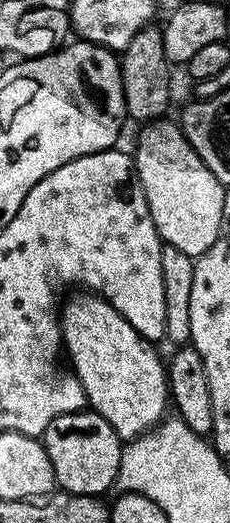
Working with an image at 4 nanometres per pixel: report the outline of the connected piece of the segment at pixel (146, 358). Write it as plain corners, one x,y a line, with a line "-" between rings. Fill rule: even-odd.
82,291
79,297
63,304
60,309
60,338
64,353
70,356
70,365
74,368
77,384
81,392
90,400
89,408
98,413
123,439
139,437
141,433
149,433
159,421
167,416
170,399
170,382
166,380
167,362
157,353
155,342
141,337
108,302
90,291

